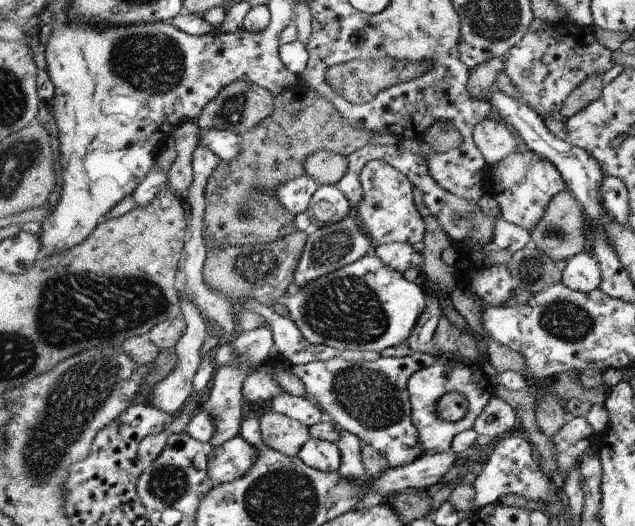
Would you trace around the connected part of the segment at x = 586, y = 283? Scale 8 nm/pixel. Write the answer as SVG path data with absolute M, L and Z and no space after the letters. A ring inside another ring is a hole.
M580 252L566 263L562 274L562 283L577 292L590 293L599 289L599 263L589 253Z

